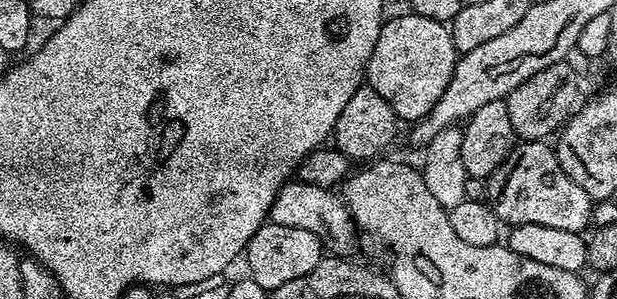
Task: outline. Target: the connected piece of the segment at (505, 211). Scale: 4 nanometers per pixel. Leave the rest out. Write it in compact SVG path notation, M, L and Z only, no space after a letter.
M522 141L515 146L505 168L506 180L498 191L498 203L493 204L493 209L499 220L510 227L531 223L568 229L568 233L585 232L592 223L594 203L572 177L563 173L559 156L550 145L546 141Z

